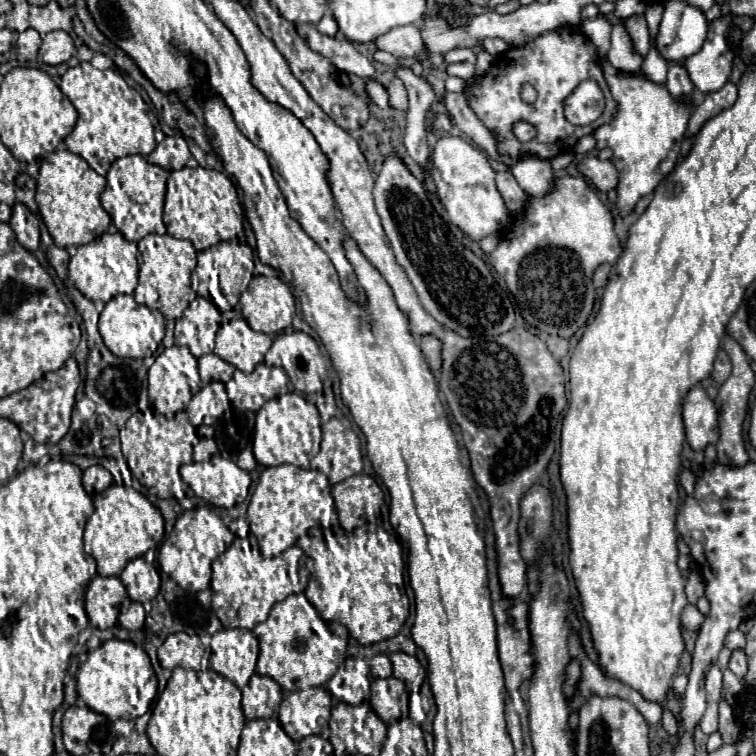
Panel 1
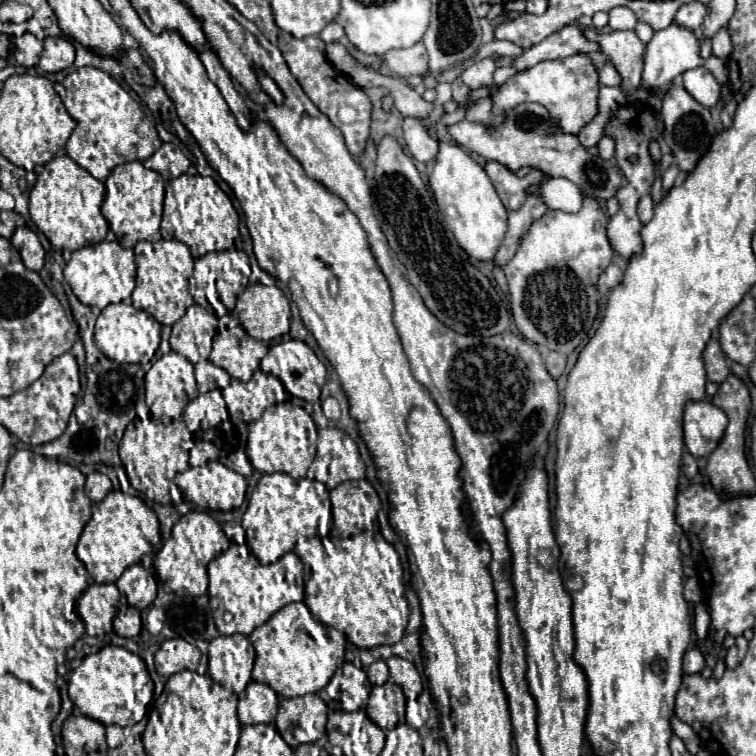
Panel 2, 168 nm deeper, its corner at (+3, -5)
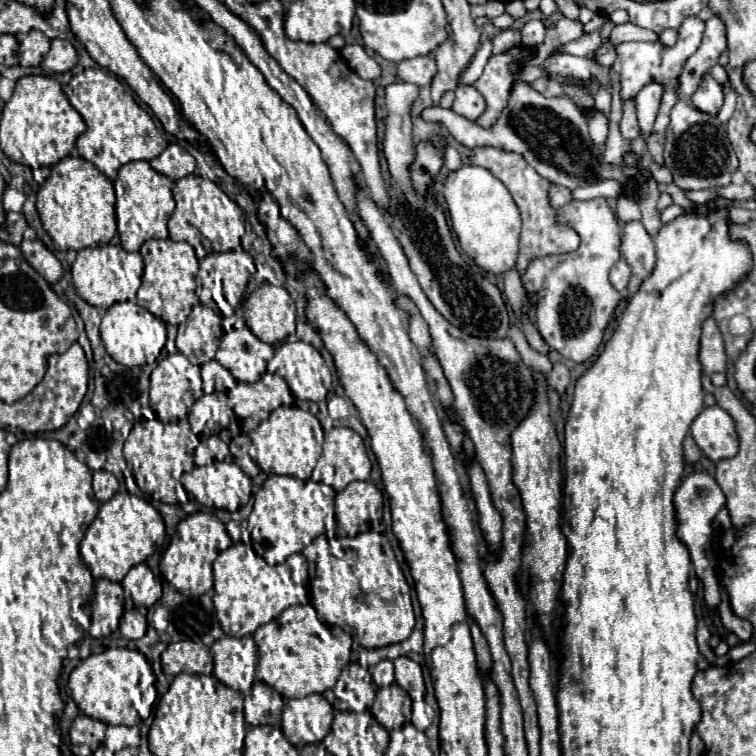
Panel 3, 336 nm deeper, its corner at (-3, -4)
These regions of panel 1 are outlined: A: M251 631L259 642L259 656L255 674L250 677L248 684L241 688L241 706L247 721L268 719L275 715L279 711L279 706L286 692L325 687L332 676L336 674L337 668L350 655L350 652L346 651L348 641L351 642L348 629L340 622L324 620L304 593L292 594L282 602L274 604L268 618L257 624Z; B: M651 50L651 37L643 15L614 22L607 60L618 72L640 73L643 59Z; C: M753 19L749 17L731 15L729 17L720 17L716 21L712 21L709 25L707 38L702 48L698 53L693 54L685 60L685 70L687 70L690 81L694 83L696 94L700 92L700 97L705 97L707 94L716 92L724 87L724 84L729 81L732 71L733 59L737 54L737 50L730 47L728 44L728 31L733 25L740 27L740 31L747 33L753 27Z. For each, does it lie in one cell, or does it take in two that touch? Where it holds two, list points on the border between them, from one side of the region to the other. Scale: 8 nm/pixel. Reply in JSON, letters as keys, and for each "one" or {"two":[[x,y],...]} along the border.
{"A":{"two":[[255,673],[269,675],[285,692]]},"B":{"two":[[623,21],[622,23],[631,42],[631,47],[642,59]]},"C":"one"}

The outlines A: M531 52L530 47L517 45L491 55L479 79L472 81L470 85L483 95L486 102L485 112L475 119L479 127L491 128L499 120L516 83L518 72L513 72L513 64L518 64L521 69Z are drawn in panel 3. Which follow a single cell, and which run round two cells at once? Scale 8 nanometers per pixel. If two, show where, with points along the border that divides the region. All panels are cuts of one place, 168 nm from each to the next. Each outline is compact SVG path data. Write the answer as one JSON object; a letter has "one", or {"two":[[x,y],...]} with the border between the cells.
{"A":"one"}

